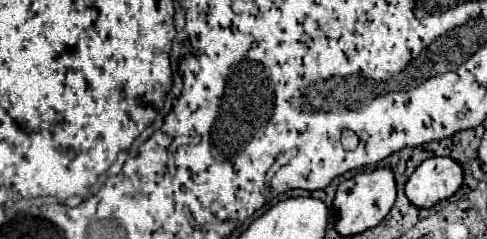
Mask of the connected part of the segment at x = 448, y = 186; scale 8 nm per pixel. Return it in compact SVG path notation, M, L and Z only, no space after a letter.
M431 157L423 161L405 185L405 195L411 205L429 209L443 199L449 199L463 183L463 169L449 157Z

